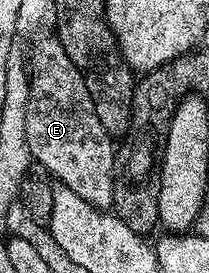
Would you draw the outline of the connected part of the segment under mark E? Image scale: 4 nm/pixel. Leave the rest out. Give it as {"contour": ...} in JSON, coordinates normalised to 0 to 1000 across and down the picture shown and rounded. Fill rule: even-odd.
{"contour":[[[268,132],[196,139],[129,212],[139,377],[129,381],[129,527],[153,590],[225,615],[287,678],[469,762],[541,747],[541,527],[498,476],[416,344],[378,253],[340,227]]]}

